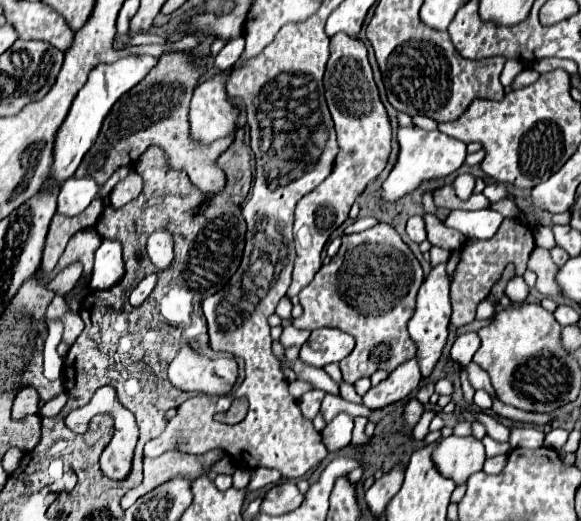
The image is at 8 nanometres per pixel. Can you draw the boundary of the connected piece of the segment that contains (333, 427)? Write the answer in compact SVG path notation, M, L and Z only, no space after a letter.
M346 412L336 414L326 428L320 432L324 446L328 448L328 452L340 452L346 446L350 446L350 434L352 434L352 426L354 426L354 418Z

